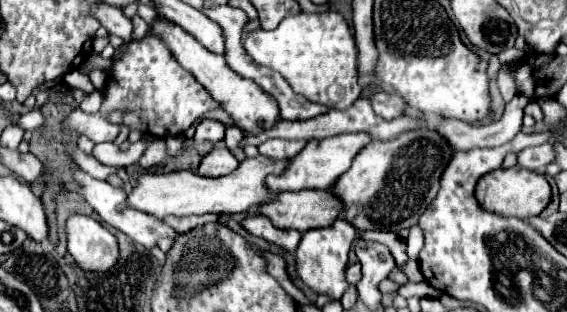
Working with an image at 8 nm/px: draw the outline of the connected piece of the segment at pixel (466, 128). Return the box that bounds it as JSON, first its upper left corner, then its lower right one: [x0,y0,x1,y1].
[438,99,528,151]

